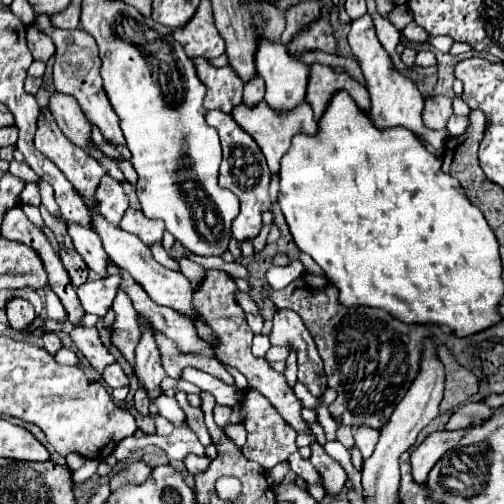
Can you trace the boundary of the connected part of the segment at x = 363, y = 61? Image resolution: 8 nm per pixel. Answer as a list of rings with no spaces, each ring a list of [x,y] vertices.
[[[369,12],[351,22],[351,30],[349,30],[347,40],[349,40],[349,46],[353,50],[355,60],[361,66],[361,72],[363,72],[363,78],[365,78],[365,84],[367,84],[367,92],[371,96],[371,110],[369,110],[371,120],[381,128],[397,126],[397,124],[405,126],[411,132],[415,132],[419,138],[431,142],[433,148],[443,148],[443,142],[449,136],[447,130],[429,130],[423,124],[423,120],[421,120],[423,96],[421,96],[421,92],[417,90],[417,86],[413,84],[411,78],[403,76],[399,70],[395,70],[391,56],[385,52],[385,48],[381,46],[379,38],[377,38],[375,24],[373,24],[373,18],[371,18]]]

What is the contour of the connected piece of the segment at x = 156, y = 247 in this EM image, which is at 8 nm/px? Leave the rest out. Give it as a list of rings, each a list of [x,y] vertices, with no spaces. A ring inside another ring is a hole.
[[[155,242],[155,244],[151,244],[149,248],[151,248],[151,252],[153,252],[153,258],[157,258],[159,264],[163,264],[165,268],[173,268],[175,271],[180,271],[179,265],[169,256],[169,252],[163,248],[161,242]]]

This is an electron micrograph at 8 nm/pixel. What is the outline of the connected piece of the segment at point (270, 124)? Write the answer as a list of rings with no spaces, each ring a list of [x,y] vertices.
[[[261,100],[259,104],[255,106],[247,106],[245,102],[237,104],[231,112],[231,116],[235,118],[235,122],[247,132],[253,136],[253,140],[259,144],[259,148],[263,150],[265,158],[267,158],[267,164],[269,164],[269,170],[277,174],[279,170],[279,160],[283,158],[283,154],[289,150],[291,146],[291,138],[299,132],[309,132],[309,134],[315,134],[315,116],[313,116],[313,108],[309,106],[307,100],[303,100],[299,106],[295,106],[293,110],[275,110],[271,108],[265,100]]]

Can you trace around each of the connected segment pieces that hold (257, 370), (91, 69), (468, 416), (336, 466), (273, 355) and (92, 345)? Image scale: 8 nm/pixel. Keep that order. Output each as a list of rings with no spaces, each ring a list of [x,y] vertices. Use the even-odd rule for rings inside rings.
[[[207,270],[207,274],[205,274],[203,282],[199,284],[199,288],[193,290],[193,310],[195,310],[193,318],[199,318],[199,322],[203,322],[205,326],[209,326],[213,330],[213,336],[217,340],[215,352],[217,352],[217,358],[223,364],[235,366],[247,378],[249,386],[259,390],[277,408],[277,412],[283,416],[283,420],[291,428],[295,428],[295,432],[313,434],[311,426],[301,418],[303,404],[293,394],[293,388],[287,384],[285,376],[281,372],[273,370],[271,364],[265,358],[253,356],[253,352],[251,352],[253,332],[251,332],[251,328],[249,328],[249,324],[245,320],[243,308],[235,300],[235,294],[237,294],[237,284],[227,272],[223,272],[223,270]]]
[[[35,14],[35,26],[47,34],[55,46],[57,46],[57,52],[55,52],[55,66],[53,66],[53,82],[55,82],[55,88],[63,94],[69,94],[73,96],[83,114],[89,118],[89,122],[93,122],[107,140],[115,142],[115,144],[125,144],[123,142],[123,134],[121,134],[121,128],[119,128],[119,118],[117,114],[113,114],[113,108],[109,106],[109,98],[103,90],[103,82],[101,82],[101,58],[99,58],[99,52],[97,52],[97,44],[93,40],[93,36],[89,36],[87,32],[75,28],[75,30],[63,30],[63,28],[57,28],[51,24],[51,18],[45,16],[45,14]]]
[[[467,402],[465,406],[459,406],[451,416],[449,416],[449,422],[445,424],[445,430],[459,430],[459,428],[465,428],[469,424],[481,424],[483,420],[491,418],[493,410],[485,404],[479,404],[479,402]]]
[[[313,440],[313,442],[309,444],[309,448],[311,448],[311,458],[309,458],[309,460],[311,460],[311,464],[323,474],[327,494],[337,494],[337,492],[343,488],[345,480],[347,480],[347,474],[345,474],[343,466],[341,466],[337,460],[333,460],[333,458],[323,450],[323,446],[321,446],[317,440]]]
[[[271,346],[271,348],[269,348],[269,352],[265,354],[265,358],[267,358],[269,362],[287,360],[287,356],[289,356],[289,348],[285,348],[285,346]]]
[[[75,326],[71,332],[69,332],[73,344],[77,346],[77,350],[87,358],[87,362],[97,370],[101,372],[103,366],[115,362],[115,356],[109,354],[109,350],[101,344],[99,340],[99,334],[97,334],[97,328],[87,328],[87,326]]]

